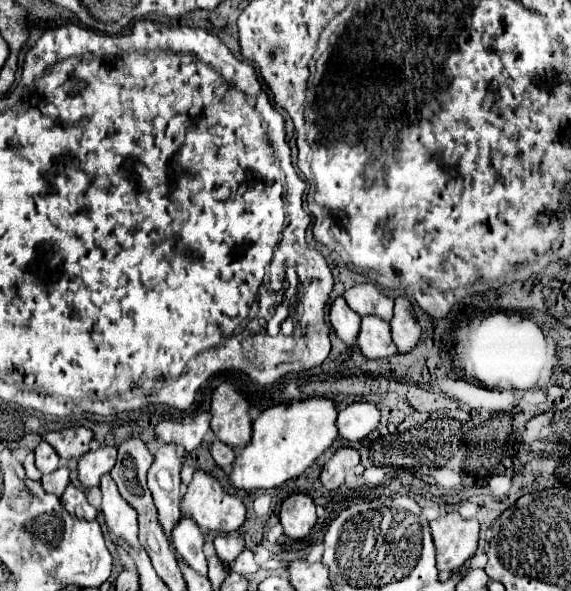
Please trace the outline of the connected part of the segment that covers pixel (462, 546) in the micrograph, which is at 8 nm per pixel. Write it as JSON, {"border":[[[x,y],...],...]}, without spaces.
{"border":[[[458,512],[430,522],[436,546],[436,568],[456,572],[478,548],[478,520],[464,520]]]}

